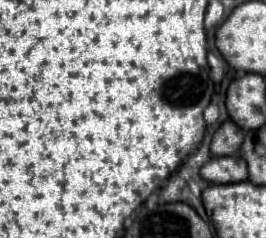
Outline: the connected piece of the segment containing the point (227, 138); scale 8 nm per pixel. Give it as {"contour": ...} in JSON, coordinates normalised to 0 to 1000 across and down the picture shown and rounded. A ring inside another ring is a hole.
{"contour":[[[853,504],[801,563],[793,647],[801,655],[876,655],[906,622],[906,605],[914,605],[914,546],[898,546],[883,513]]]}

